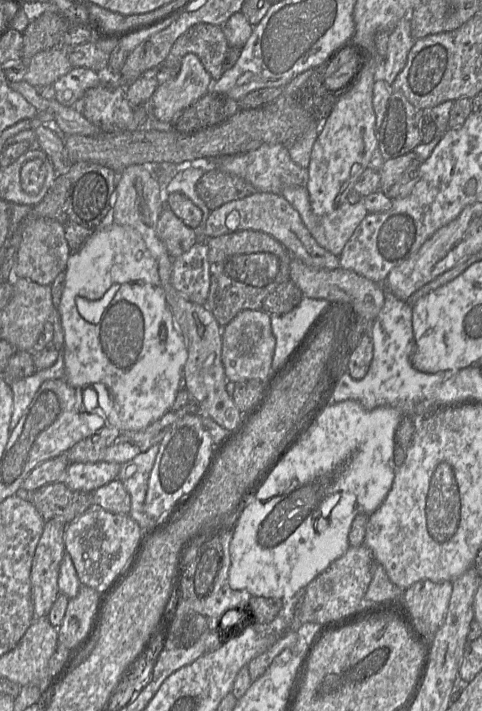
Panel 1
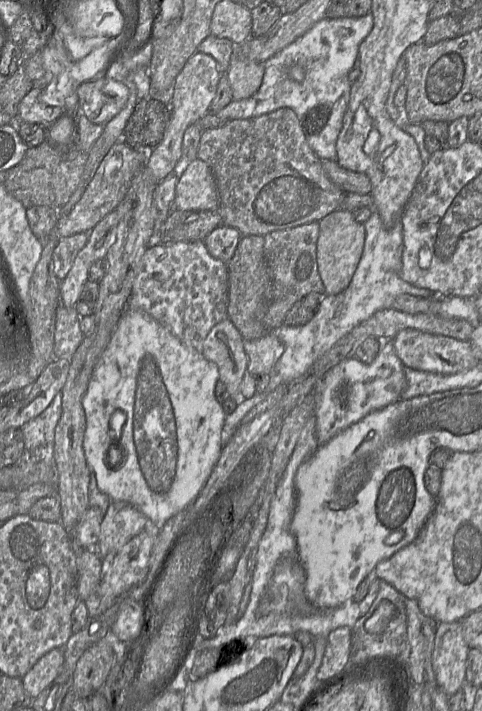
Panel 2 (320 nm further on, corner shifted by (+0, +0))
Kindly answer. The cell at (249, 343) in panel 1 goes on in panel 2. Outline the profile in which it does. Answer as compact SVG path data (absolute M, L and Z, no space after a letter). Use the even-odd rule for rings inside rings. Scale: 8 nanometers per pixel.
M274 331L256 340L244 340L248 358L247 372L253 376L270 374L284 353L285 347Z

